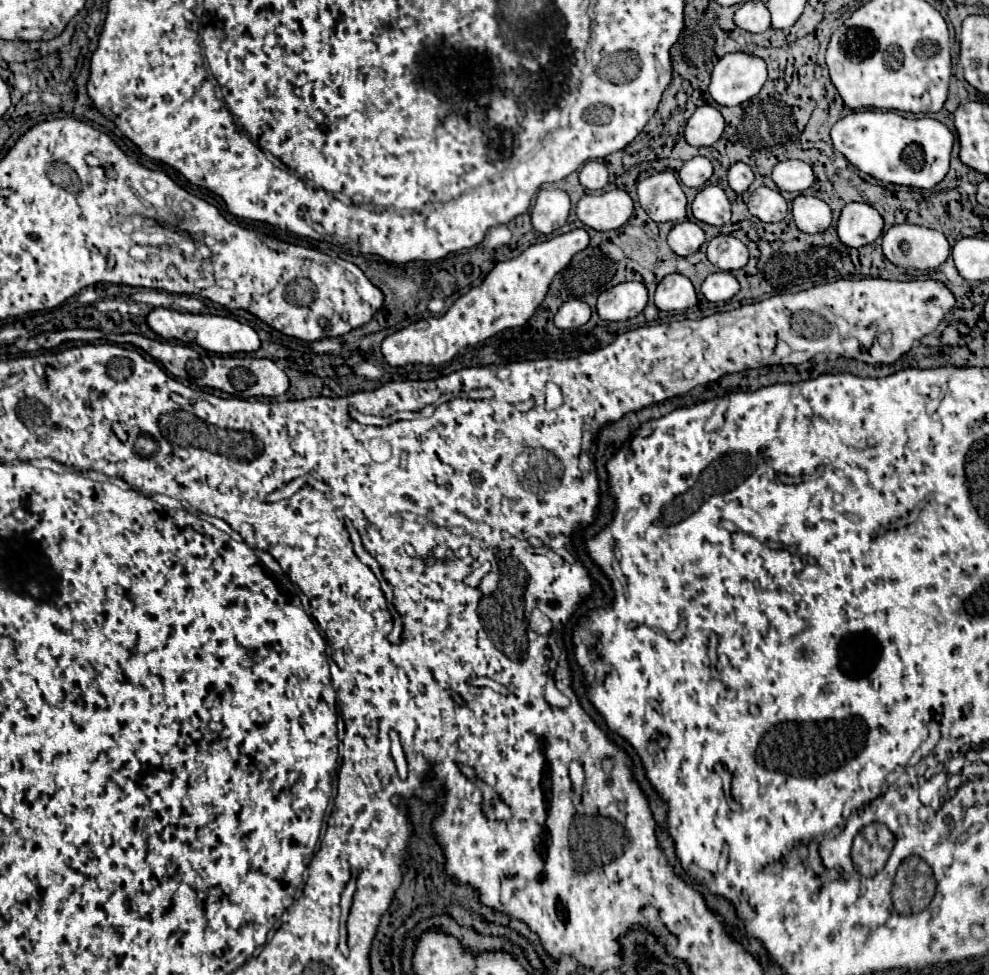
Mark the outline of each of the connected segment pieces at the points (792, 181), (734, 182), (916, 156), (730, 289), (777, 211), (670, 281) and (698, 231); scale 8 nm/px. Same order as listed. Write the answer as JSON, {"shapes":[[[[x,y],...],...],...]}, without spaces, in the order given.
{"shapes":[[[[784,160],[774,166],[772,180],[782,192],[804,192],[814,184],[814,174],[802,160]]],[[[736,162],[736,164],[730,166],[730,170],[728,170],[728,184],[730,184],[730,188],[736,194],[746,192],[750,188],[752,180],[754,180],[754,172],[752,172],[752,168],[748,164]]],[[[864,110],[844,116],[832,126],[832,144],[860,172],[884,182],[912,188],[932,188],[948,174],[952,132],[934,118],[904,118],[894,110]]],[[[716,272],[716,274],[710,274],[700,292],[704,294],[704,298],[708,302],[726,302],[730,300],[736,292],[740,290],[740,284],[738,280],[730,274],[730,272]]],[[[756,188],[748,200],[748,210],[762,222],[780,222],[786,216],[786,200],[778,190]]],[[[668,274],[656,288],[654,302],[660,310],[688,310],[696,306],[692,282],[682,274]]],[[[678,222],[670,234],[668,234],[668,244],[678,256],[690,256],[698,252],[698,248],[704,244],[706,236],[702,228],[694,222]]]]}

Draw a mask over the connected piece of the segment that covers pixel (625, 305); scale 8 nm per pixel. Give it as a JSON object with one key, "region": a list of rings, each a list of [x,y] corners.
{"region":[[[624,282],[598,296],[598,316],[606,322],[622,322],[638,316],[648,302],[642,282]]]}

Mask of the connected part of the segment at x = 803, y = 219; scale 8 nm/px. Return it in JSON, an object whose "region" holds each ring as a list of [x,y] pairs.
{"region":[[[804,194],[796,196],[796,200],[792,202],[792,216],[796,226],[808,234],[824,232],[832,222],[830,206],[820,198]]]}

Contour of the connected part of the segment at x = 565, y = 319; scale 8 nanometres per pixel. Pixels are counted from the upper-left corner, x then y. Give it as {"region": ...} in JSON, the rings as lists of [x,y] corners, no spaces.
{"region":[[[568,300],[560,306],[560,310],[554,316],[554,324],[562,330],[578,328],[590,320],[590,306],[582,300]]]}

